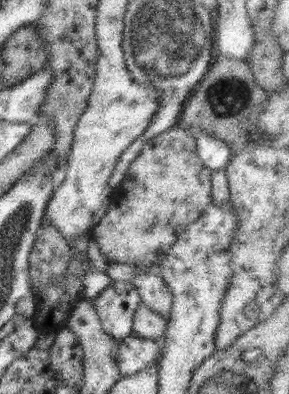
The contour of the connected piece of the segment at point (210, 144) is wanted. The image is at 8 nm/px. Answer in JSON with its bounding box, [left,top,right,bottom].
[181,125,231,171]

